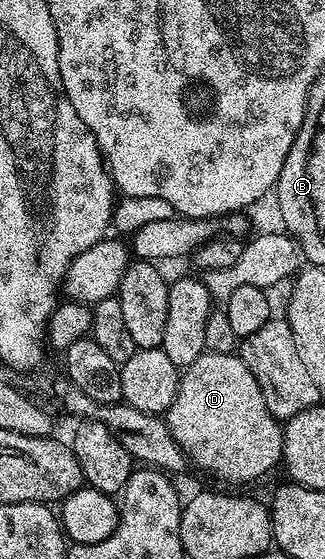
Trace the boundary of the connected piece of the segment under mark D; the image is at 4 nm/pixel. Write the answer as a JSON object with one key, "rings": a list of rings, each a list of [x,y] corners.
{"rings":[[[208,351],[201,353],[199,359],[195,359],[195,363],[184,366],[183,372],[180,374],[177,382],[177,394],[173,401],[168,402],[169,410],[163,413],[163,420],[169,426],[169,431],[175,439],[175,443],[185,453],[188,460],[193,465],[197,464],[199,468],[206,469],[213,477],[218,477],[221,481],[257,481],[264,473],[269,473],[273,468],[282,464],[281,448],[283,447],[282,426],[277,418],[271,415],[271,411],[267,411],[267,403],[263,403],[263,391],[259,387],[259,383],[255,379],[255,375],[251,375],[251,371],[243,363],[243,359],[236,352],[231,353],[210,353]]]}

